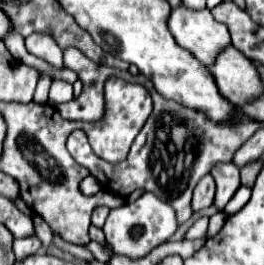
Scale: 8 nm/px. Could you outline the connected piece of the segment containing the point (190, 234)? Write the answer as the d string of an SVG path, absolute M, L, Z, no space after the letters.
M201 216L187 232L185 232L185 240L195 240L195 238L201 238L205 236L207 232L207 224L209 224L209 218L207 216Z

